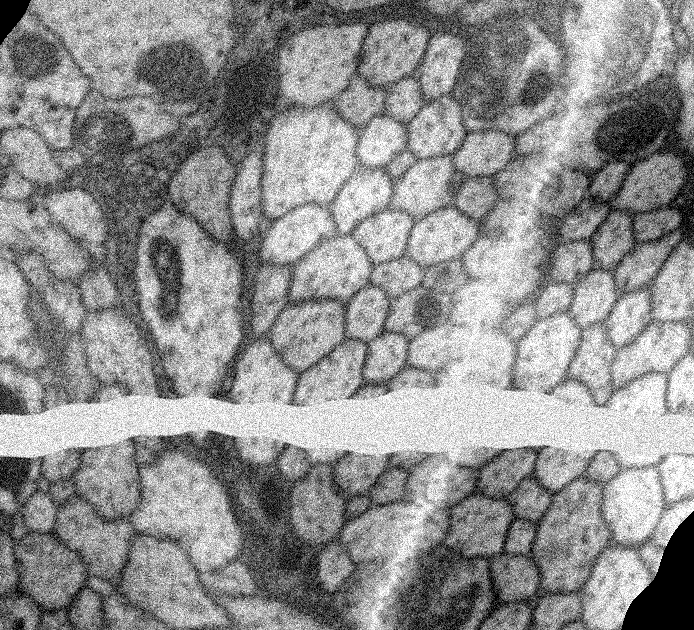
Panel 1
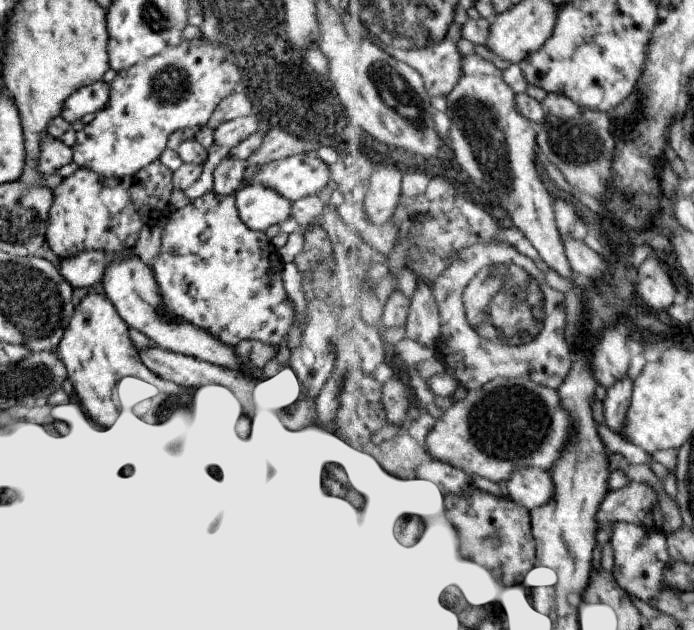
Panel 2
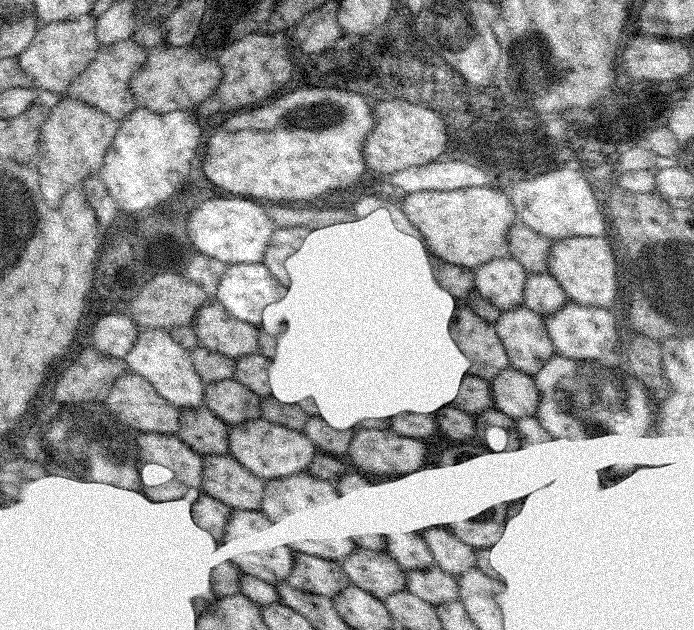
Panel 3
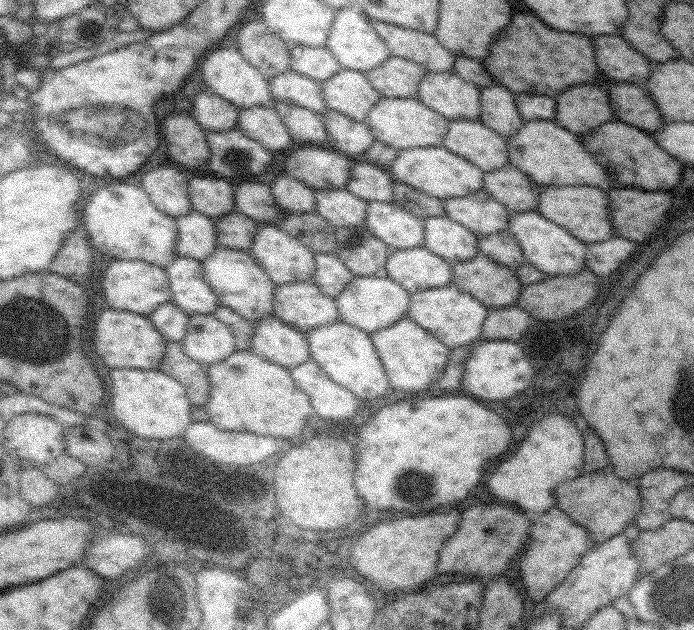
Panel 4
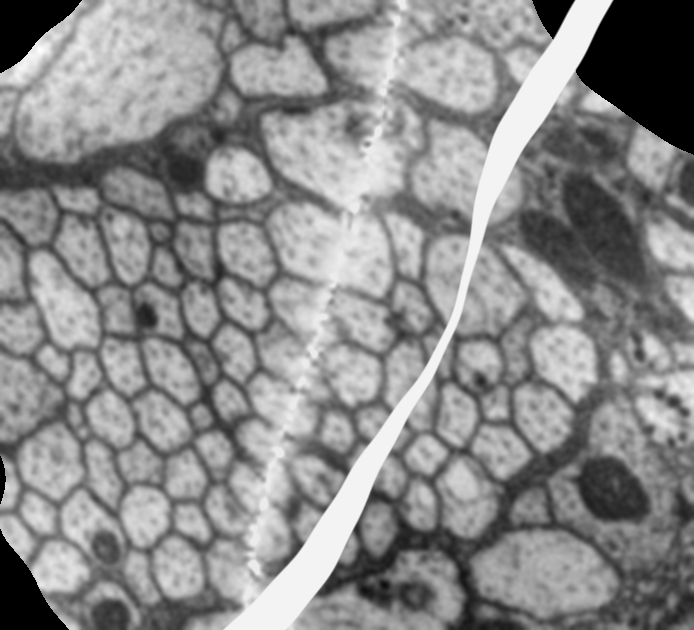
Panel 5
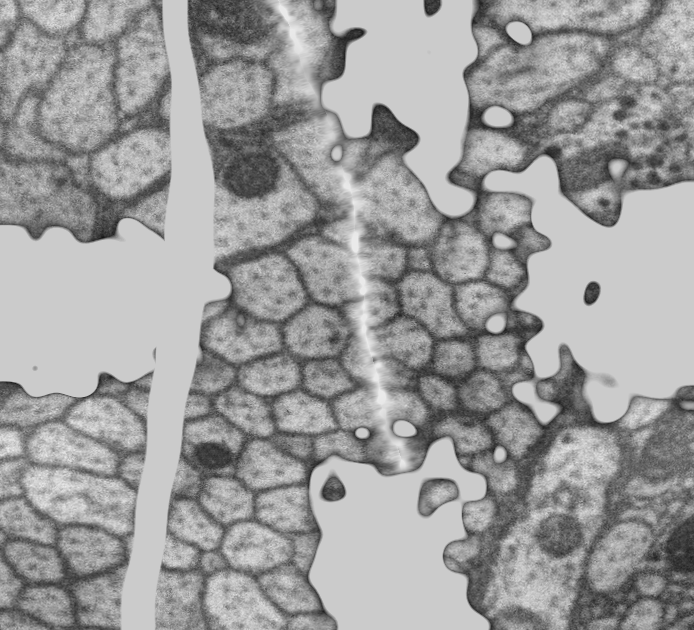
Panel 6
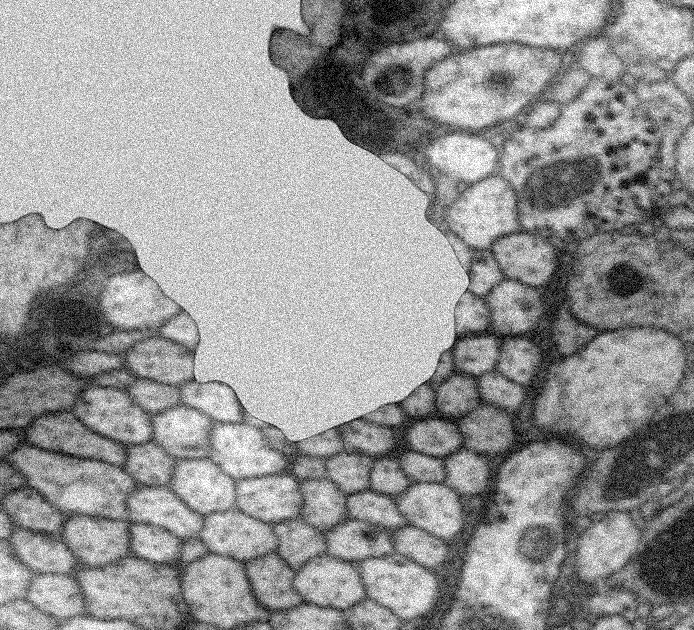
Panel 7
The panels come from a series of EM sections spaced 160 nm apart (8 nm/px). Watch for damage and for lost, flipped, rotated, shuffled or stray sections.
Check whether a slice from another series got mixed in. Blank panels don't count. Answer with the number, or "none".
2

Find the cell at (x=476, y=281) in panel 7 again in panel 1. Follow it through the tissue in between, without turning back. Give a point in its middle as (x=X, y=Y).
(x=404, y=99)

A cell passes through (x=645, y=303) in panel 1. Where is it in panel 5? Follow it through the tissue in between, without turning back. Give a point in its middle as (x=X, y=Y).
(x=144, y=513)

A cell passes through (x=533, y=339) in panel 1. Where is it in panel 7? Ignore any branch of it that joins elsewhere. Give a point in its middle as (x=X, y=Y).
(x=274, y=498)

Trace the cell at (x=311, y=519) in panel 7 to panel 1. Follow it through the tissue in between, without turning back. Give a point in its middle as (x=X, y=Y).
(x=595, y=295)

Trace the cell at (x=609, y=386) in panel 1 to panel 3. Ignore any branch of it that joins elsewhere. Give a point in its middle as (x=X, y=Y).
(x=322, y=576)

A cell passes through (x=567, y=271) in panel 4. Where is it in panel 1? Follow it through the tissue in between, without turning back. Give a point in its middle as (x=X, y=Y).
(x=373, y=535)

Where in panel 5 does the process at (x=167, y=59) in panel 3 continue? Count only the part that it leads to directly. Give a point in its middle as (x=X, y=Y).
(x=374, y=56)

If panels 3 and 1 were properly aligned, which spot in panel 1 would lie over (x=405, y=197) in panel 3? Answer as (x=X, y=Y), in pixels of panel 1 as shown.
(x=260, y=223)

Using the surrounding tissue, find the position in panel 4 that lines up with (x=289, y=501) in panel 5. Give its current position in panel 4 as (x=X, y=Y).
(x=253, y=126)

